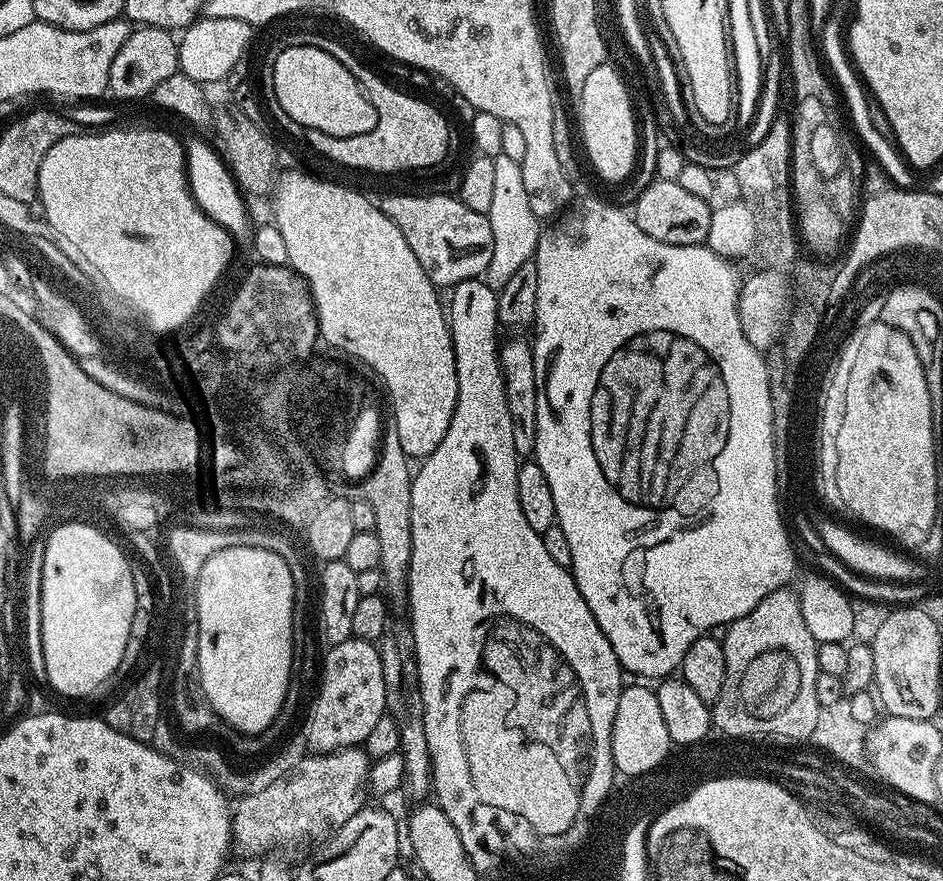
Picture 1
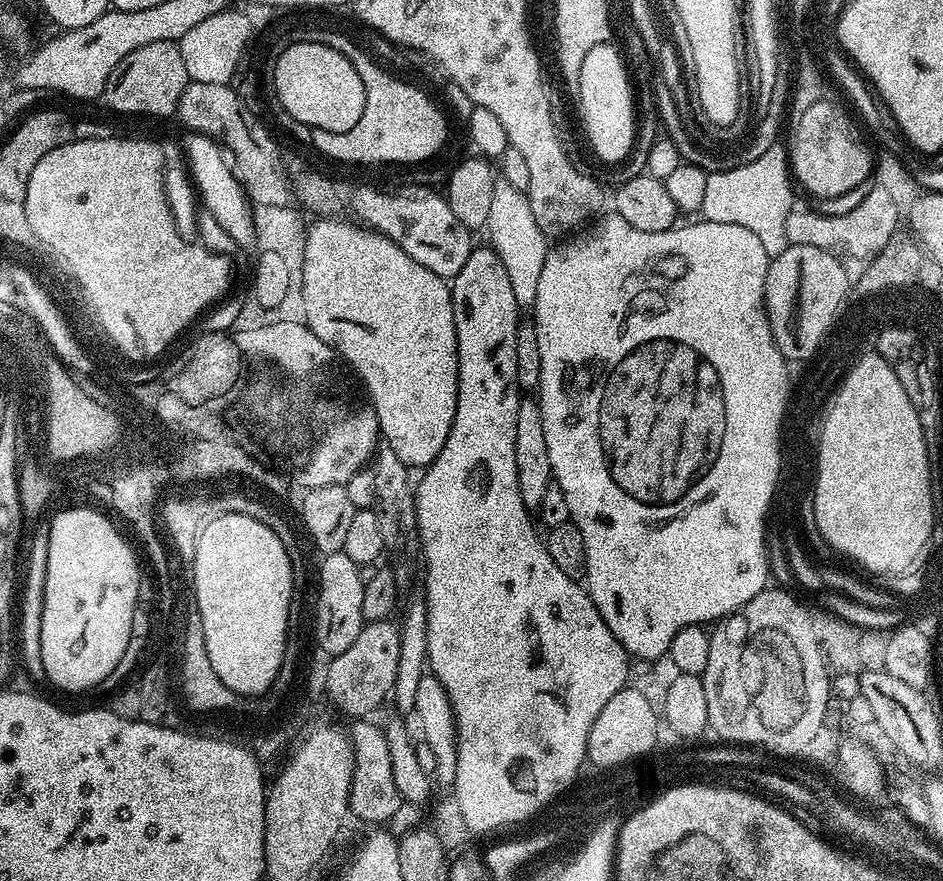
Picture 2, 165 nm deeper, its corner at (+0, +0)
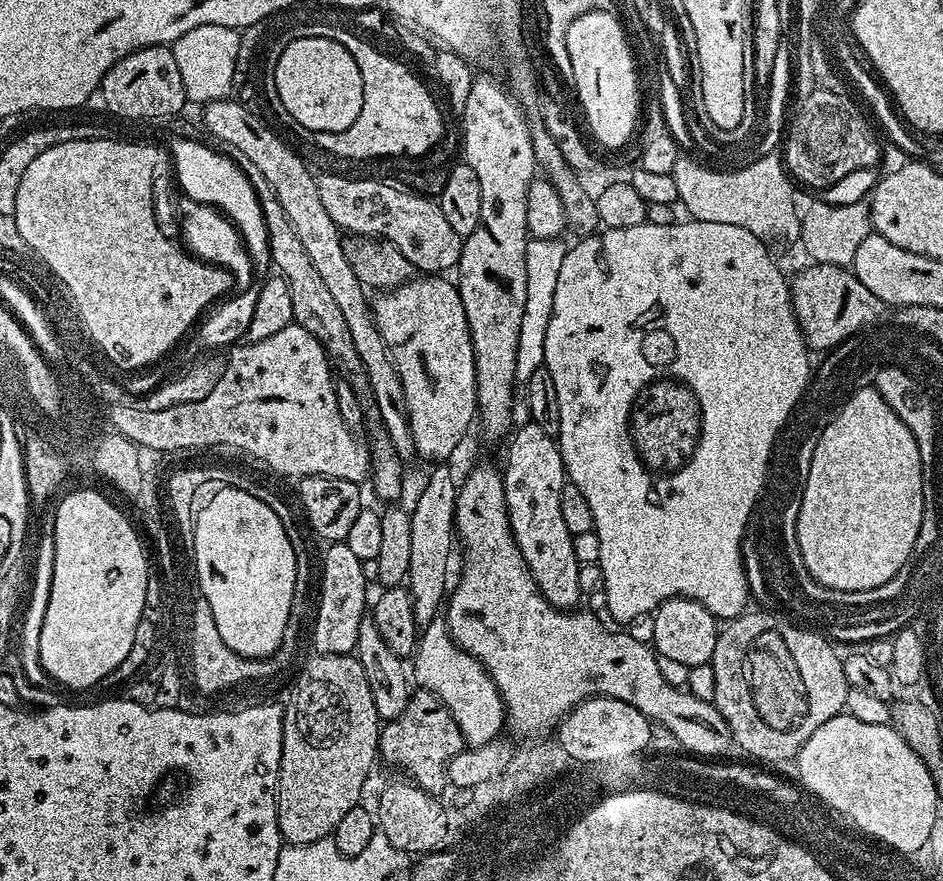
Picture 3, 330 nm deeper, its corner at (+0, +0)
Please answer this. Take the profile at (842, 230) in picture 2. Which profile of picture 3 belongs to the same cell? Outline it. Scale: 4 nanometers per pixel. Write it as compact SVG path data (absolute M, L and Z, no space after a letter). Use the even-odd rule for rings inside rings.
M806 190L792 193L800 244L813 263L849 267L859 246L871 235L871 205L864 201L836 206L814 196L817 195Z

